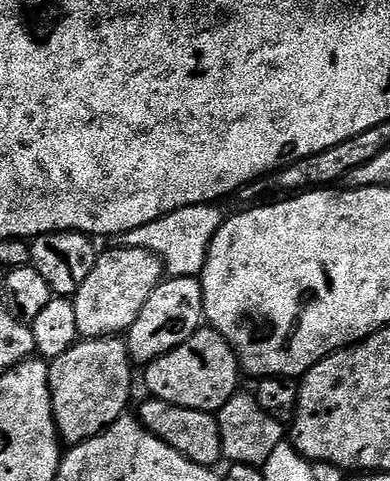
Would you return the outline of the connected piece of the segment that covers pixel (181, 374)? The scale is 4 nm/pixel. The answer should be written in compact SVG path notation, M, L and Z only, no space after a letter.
M209 327L197 329L188 340L180 343L180 347L151 361L144 373L150 397L164 399L164 403L176 403L176 407L192 407L212 414L217 414L240 389L238 356L234 354L234 348Z

